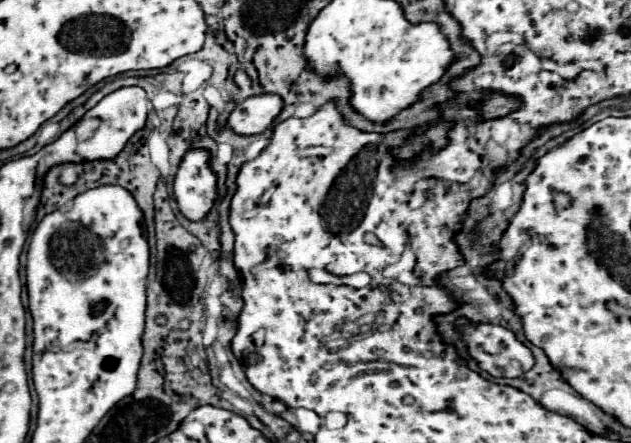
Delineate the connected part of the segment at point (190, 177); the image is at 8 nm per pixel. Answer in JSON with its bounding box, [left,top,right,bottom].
[173,152,217,222]

